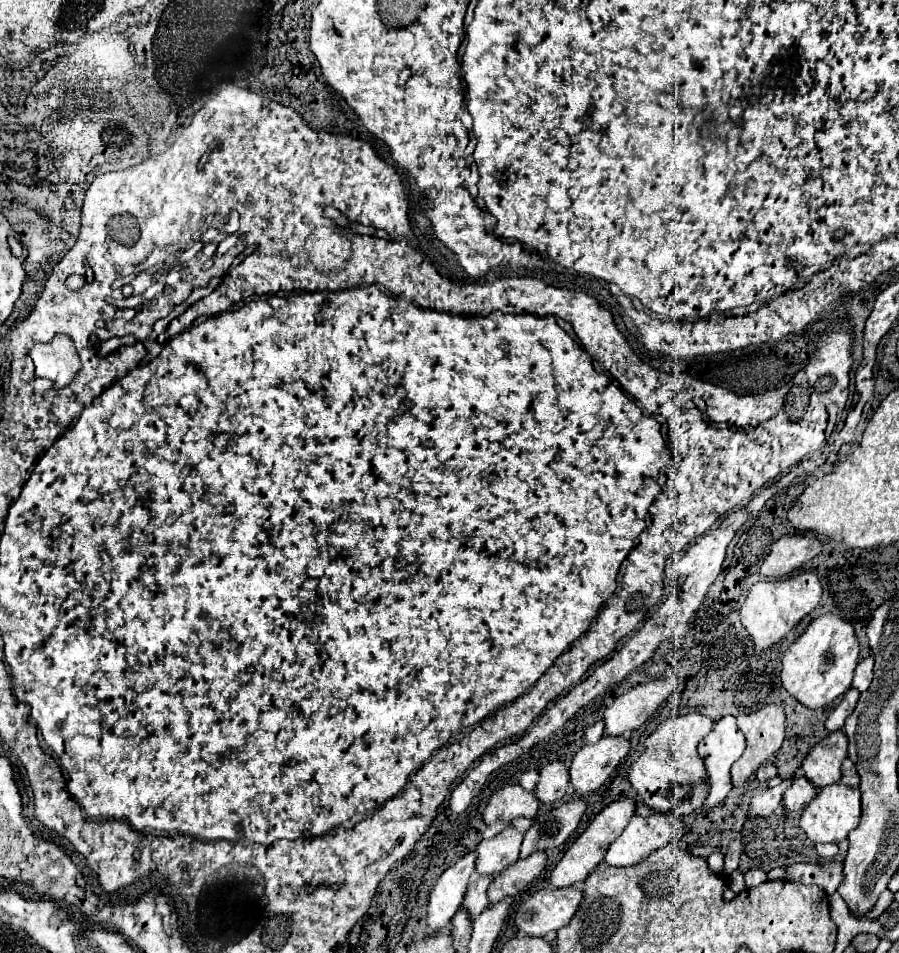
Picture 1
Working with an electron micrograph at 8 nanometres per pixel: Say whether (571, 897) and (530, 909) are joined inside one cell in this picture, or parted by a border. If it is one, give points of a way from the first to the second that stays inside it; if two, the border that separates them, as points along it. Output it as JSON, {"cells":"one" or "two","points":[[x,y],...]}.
{"cells":"one","points":[[554,910]]}

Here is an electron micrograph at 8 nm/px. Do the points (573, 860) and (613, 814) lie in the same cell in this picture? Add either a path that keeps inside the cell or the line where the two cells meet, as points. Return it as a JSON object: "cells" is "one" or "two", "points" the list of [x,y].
{"cells":"one","points":[[595,835]]}

